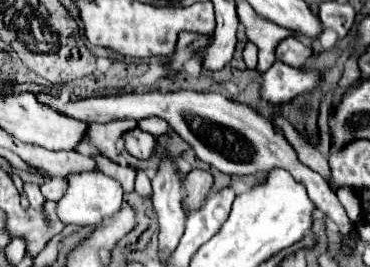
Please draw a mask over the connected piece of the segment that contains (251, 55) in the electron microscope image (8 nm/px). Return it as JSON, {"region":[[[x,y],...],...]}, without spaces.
{"region":[[[247,42],[247,44],[245,44],[243,58],[245,58],[247,68],[255,68],[255,66],[257,66],[257,46],[255,46],[253,42]]]}

